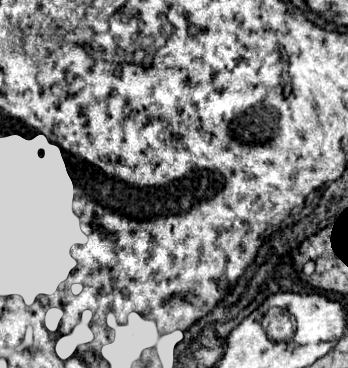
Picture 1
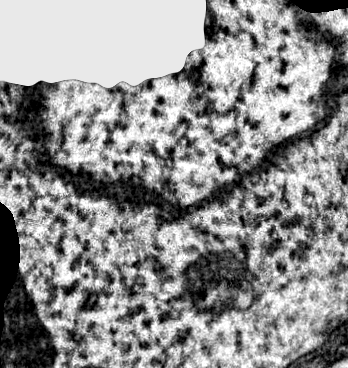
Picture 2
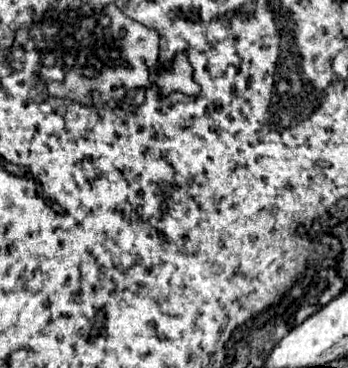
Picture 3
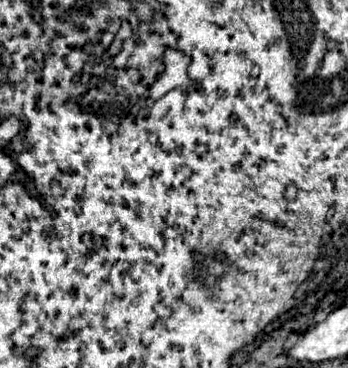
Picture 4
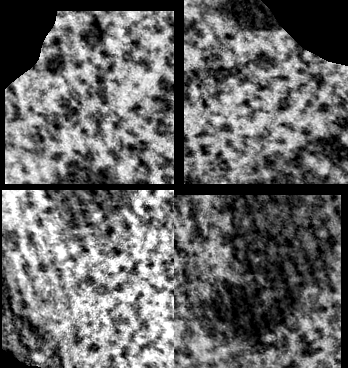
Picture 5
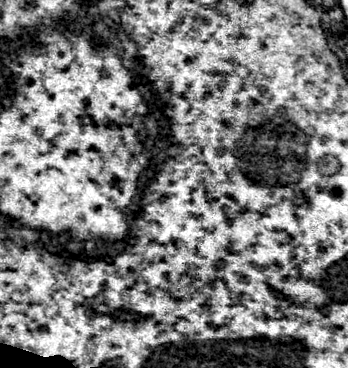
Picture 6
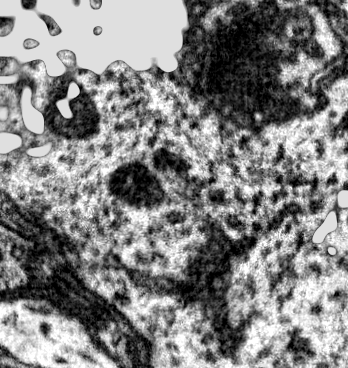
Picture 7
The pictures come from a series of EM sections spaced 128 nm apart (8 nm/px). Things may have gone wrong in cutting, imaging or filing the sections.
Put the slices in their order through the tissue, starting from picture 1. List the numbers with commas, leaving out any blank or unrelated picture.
1, 7, 3, 4, 5, 6, 2

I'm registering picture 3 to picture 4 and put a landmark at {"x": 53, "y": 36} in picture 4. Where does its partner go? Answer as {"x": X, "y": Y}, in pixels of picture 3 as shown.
{"x": 53, "y": 38}

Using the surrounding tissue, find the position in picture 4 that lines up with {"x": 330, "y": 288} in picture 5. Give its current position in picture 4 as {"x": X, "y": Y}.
{"x": 165, "y": 5}

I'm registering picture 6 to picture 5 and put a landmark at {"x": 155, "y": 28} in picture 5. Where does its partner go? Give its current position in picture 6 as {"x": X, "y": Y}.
{"x": 256, "y": 333}

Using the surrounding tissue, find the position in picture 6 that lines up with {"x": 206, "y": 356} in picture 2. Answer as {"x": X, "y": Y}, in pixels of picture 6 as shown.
{"x": 343, "y": 183}

